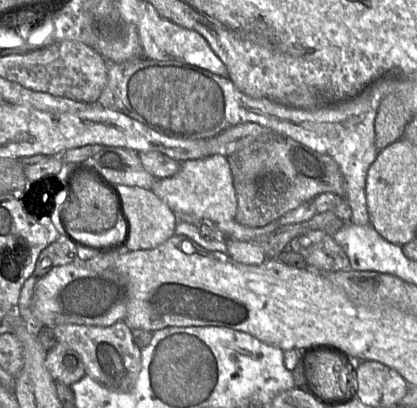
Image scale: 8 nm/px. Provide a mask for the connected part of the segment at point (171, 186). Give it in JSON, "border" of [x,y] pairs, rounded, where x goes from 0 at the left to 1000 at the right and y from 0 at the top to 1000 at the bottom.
{"border":[[[516,377],[434,400],[420,429],[376,439],[362,461],[365,471],[420,522],[460,525],[513,549],[564,539],[568,483],[544,387],[530,377]]]}

